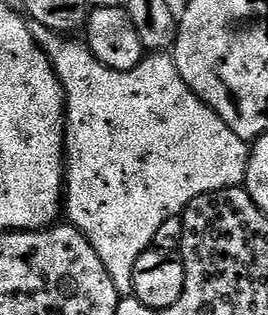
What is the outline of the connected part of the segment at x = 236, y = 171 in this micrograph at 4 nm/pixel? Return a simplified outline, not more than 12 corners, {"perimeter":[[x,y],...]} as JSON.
{"perimeter":[[34,20],[65,91],[63,208],[117,293],[250,145],[172,55],[126,72]]}

